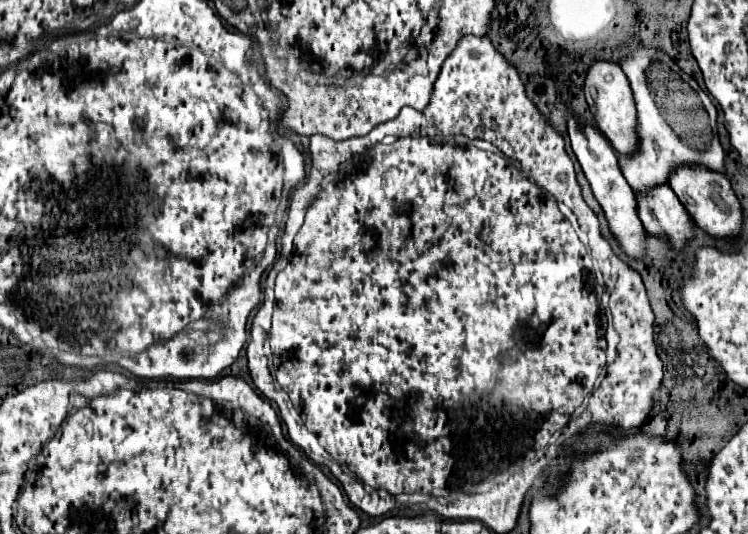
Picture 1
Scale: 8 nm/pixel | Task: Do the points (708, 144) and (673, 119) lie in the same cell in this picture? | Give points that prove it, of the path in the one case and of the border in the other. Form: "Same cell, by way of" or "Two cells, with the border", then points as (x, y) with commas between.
Same cell, by way of (689, 139)

